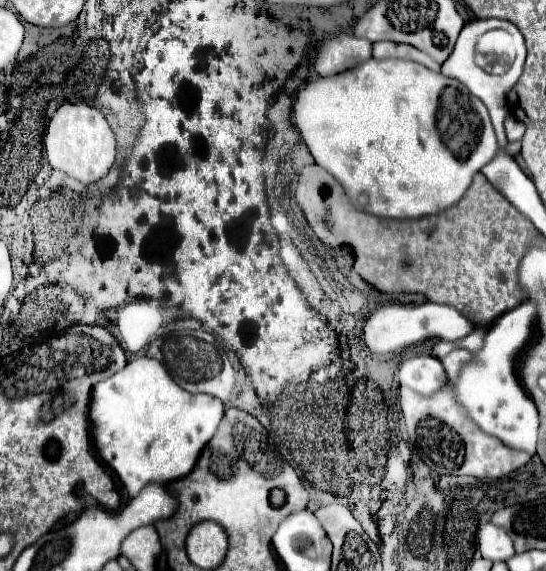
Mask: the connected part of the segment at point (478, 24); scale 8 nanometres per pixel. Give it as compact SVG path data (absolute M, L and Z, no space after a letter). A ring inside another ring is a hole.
M474 19L470 23L464 25L458 41L456 41L456 47L454 47L454 53L444 61L442 65L442 75L446 77L452 77L452 79L458 79L462 85L468 87L468 91L472 95L476 95L478 99L484 101L484 105L488 107L488 113L492 117L492 125L496 129L496 137L498 137L498 143L500 145L506 145L506 135L504 135L504 117L508 113L508 105L506 105L506 95L508 91L516 85L516 81L520 79L522 75L522 67L524 67L524 57L526 57L526 47L524 47L524 39L522 37L516 37L520 43L518 43L518 55L516 55L516 61L512 63L512 73L504 73L504 75L488 75L486 71L482 71L476 61L474 61L474 47L476 47L476 41L482 33L490 31L490 29L512 29L510 33L514 35L520 35L520 31L510 23L510 21L502 21L502 19Z

